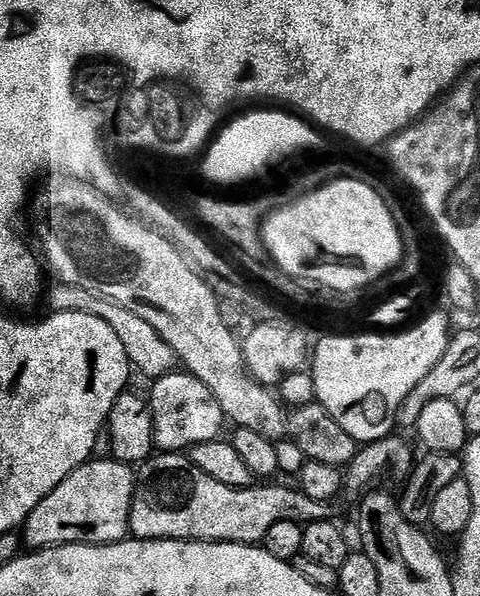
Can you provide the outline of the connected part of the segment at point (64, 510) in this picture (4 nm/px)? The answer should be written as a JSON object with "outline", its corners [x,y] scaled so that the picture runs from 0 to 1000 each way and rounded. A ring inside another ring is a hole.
{"outline":[[[229,767],[192,768],[173,777],[69,861],[60,861],[44,891],[65,921],[133,918],[146,911],[175,911],[208,918],[254,911],[273,889],[273,849],[281,832],[283,792],[263,777]],[[56,896],[56,904],[54,898]]]}

